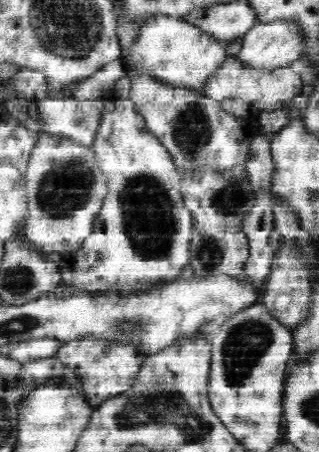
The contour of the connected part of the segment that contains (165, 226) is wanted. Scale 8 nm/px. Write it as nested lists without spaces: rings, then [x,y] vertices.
[[[106,98],[104,110],[92,141],[96,162],[107,180],[107,195],[95,221],[91,236],[80,249],[63,256],[62,281],[86,293],[142,293],[154,285],[163,285],[189,273],[193,219],[186,209],[180,186],[182,170],[176,168],[167,147],[152,134],[144,117],[130,99]]]

